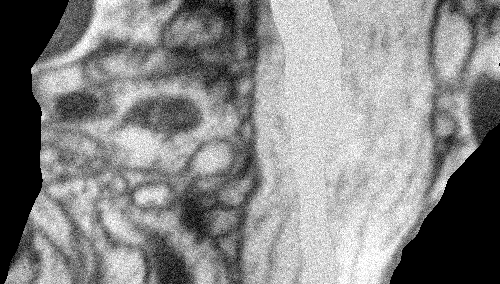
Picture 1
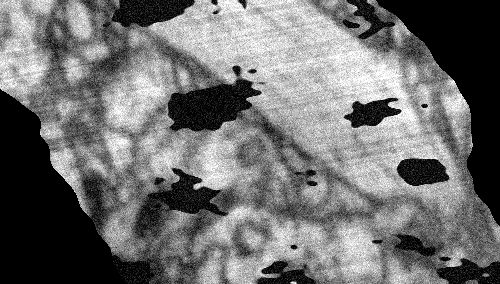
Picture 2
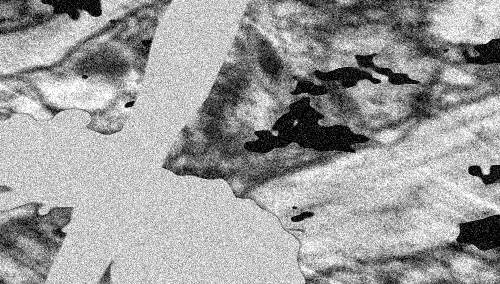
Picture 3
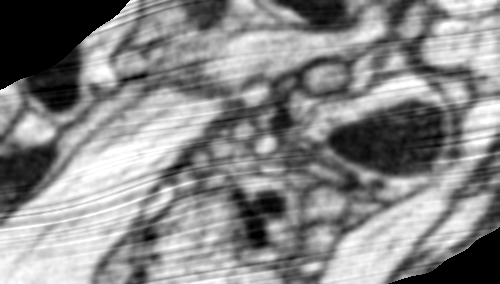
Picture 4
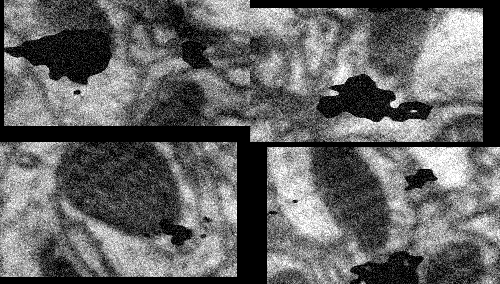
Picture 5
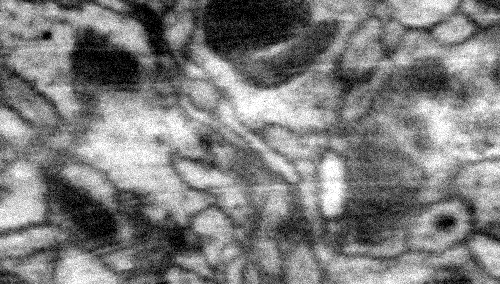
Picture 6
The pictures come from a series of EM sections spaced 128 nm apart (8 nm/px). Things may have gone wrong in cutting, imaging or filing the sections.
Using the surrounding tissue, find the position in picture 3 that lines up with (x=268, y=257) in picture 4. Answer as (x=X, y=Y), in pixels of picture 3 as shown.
(x=287, y=45)

